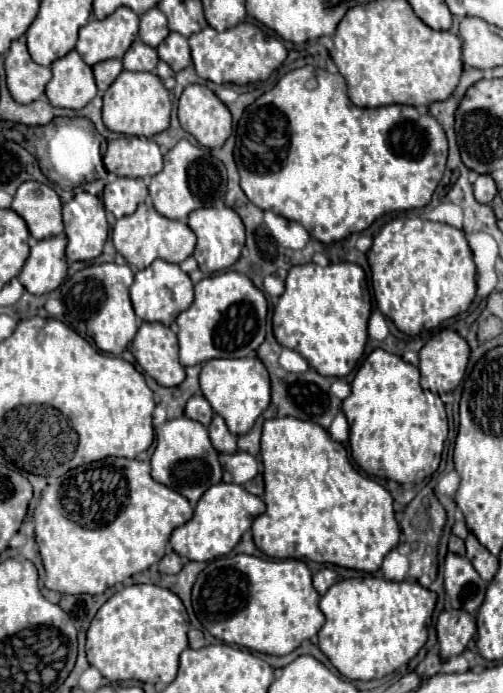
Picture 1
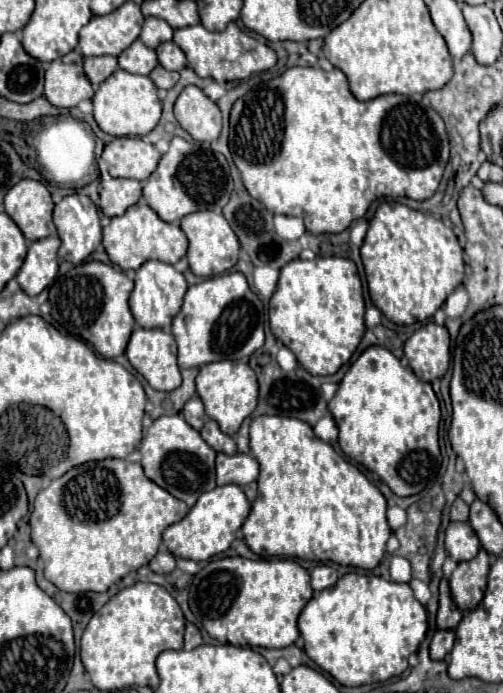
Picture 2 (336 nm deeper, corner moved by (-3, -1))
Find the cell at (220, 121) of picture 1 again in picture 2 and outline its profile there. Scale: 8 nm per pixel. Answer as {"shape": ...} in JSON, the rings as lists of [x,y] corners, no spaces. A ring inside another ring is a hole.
{"shape":[[[188,85],[174,105],[174,115],[182,129],[186,129],[194,141],[214,141],[220,137],[222,113],[214,101],[196,85]]]}

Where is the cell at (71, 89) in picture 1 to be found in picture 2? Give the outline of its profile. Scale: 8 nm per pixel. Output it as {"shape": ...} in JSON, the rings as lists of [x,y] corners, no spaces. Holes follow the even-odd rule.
{"shape":[[[72,51],[56,61],[52,61],[46,69],[44,97],[54,107],[76,107],[84,99],[92,99],[94,89],[84,75],[82,55]]]}

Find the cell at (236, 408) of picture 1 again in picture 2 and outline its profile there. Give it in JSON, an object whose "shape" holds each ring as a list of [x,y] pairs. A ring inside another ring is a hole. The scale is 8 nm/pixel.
{"shape":[[[218,361],[200,367],[200,373],[196,377],[196,391],[204,401],[208,417],[214,419],[222,427],[222,431],[226,431],[226,435],[234,435],[258,403],[256,375],[252,367],[242,361]]]}

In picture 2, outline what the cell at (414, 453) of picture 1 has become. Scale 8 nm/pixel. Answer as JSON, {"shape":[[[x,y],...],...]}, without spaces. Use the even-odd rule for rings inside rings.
{"shape":[[[368,347],[348,369],[338,385],[334,399],[328,403],[340,431],[340,449],[352,462],[380,475],[380,479],[400,497],[420,493],[438,473],[442,457],[438,445],[440,403],[430,383],[420,381],[410,367],[404,367],[386,347]]]}

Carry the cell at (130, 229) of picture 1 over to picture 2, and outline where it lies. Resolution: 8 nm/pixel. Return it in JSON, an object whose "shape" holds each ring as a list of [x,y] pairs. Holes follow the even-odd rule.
{"shape":[[[140,199],[134,207],[130,207],[122,217],[114,217],[108,227],[104,227],[102,245],[114,265],[120,265],[124,271],[140,269],[146,261],[158,259],[164,263],[180,261],[188,251],[188,237],[184,235],[178,223],[162,221],[144,199]]]}

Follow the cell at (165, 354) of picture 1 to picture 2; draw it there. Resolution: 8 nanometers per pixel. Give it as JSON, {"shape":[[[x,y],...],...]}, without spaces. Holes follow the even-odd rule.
{"shape":[[[138,327],[134,329],[128,347],[126,347],[126,357],[130,365],[156,389],[156,391],[174,391],[182,383],[182,375],[176,363],[176,343],[172,333],[164,333],[162,329],[144,329]]]}

